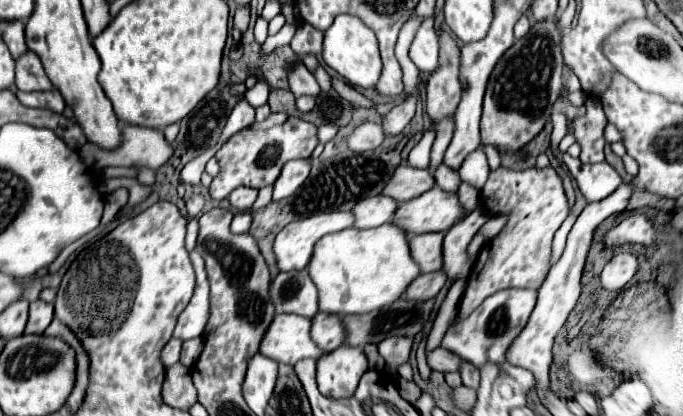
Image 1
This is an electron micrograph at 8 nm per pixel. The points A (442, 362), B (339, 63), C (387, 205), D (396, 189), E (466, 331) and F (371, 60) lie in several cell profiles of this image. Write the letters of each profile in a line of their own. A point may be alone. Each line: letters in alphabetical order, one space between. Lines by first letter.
A
B F
C
D
E

